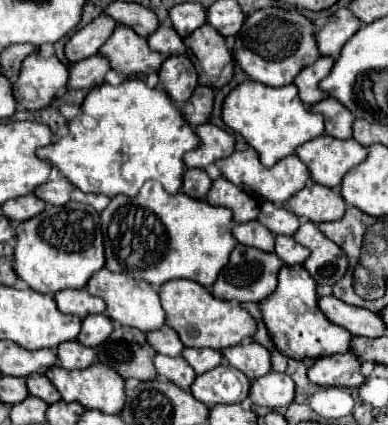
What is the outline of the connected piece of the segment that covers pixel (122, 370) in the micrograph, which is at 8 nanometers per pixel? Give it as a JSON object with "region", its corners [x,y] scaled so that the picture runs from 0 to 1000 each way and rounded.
{"region":[[[299,767],[273,805],[253,814],[247,852],[289,861],[309,885],[397,894],[397,847],[402,828],[376,800],[376,781],[356,772]]]}

